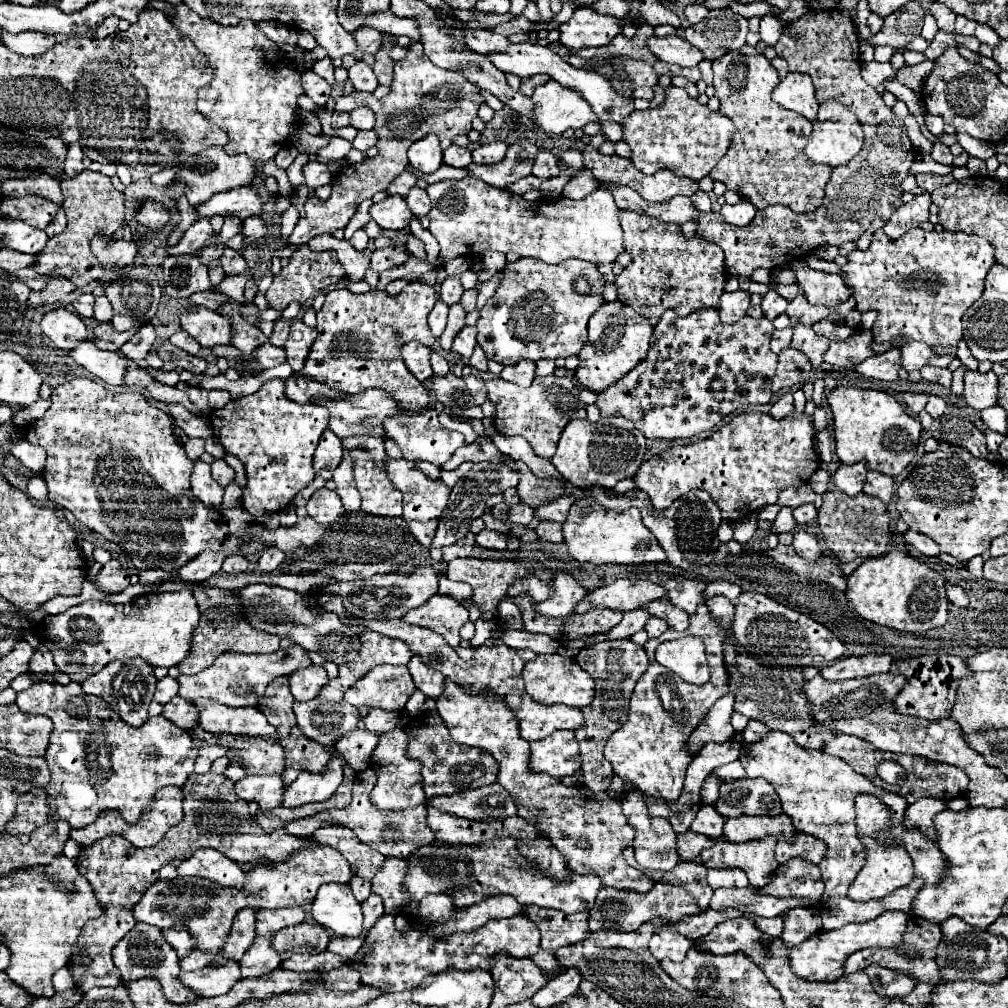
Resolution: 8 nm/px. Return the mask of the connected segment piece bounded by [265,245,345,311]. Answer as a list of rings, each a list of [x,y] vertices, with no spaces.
[[[301,245],[295,255],[291,257],[289,265],[285,265],[281,269],[281,273],[273,279],[271,287],[267,289],[265,293],[265,299],[267,299],[267,305],[275,311],[283,311],[291,301],[297,301],[299,305],[305,305],[313,295],[321,293],[323,289],[339,283],[341,279],[345,279],[345,269],[341,267],[339,259],[337,259],[337,253],[335,251],[321,251],[321,253],[315,253],[307,247],[307,245]]]

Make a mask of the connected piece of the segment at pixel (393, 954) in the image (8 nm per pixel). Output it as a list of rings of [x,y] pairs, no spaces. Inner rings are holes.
[[[383,915],[377,921],[377,925],[369,931],[365,945],[351,959],[351,967],[361,973],[361,979],[365,985],[371,985],[387,993],[409,991],[417,987],[425,977],[433,973],[441,973],[443,969],[467,969],[467,971],[485,969],[487,971],[489,961],[493,961],[493,953],[497,953],[497,949],[509,949],[513,957],[533,959],[539,967],[543,967],[543,971],[549,971],[549,979],[557,977],[557,973],[561,971],[561,965],[555,961],[553,951],[541,949],[539,929],[525,915],[517,915],[509,919],[495,919],[477,931],[453,933],[439,941],[415,929],[409,929],[407,933],[399,933],[393,925],[393,919],[395,917]]]

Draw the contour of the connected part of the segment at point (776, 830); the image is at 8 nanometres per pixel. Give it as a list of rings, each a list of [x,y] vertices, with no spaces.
[[[781,813],[777,817],[741,815],[735,819],[727,819],[725,829],[723,829],[723,837],[731,843],[745,843],[745,841],[767,837],[767,835],[791,837],[795,833],[797,831],[793,829],[793,821],[785,813]]]

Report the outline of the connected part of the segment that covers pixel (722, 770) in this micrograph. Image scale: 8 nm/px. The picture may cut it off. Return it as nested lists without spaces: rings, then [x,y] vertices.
[[[733,761],[727,765],[719,765],[711,775],[715,775],[721,781],[729,781],[729,779],[741,779],[745,775],[745,769],[741,769],[741,761]]]

